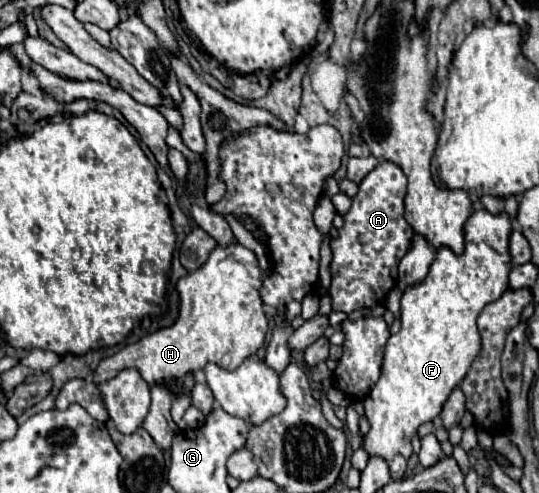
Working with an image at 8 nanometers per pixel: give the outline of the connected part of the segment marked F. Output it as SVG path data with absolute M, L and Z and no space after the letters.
M484 209L474 211L464 231L464 253L454 255L446 247L438 249L428 277L402 295L402 327L388 339L382 375L364 399L364 417L370 429L362 447L370 457L392 461L394 455L404 455L406 459L412 455L412 437L418 433L418 427L440 415L442 405L480 353L476 327L480 311L488 303L498 301L508 289L508 273L512 269L508 253L512 223L508 215L490 215Z

